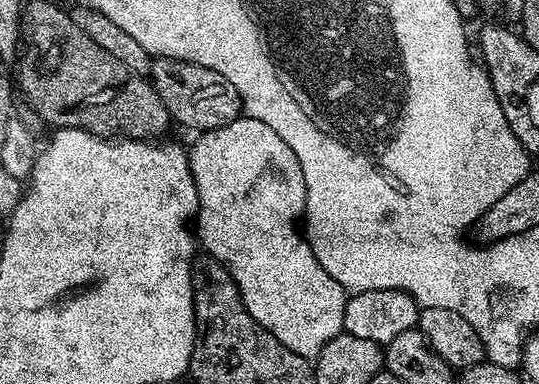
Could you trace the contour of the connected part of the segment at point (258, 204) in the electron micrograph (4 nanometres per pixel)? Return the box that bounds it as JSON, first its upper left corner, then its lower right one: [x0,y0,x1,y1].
[188,114,348,358]

